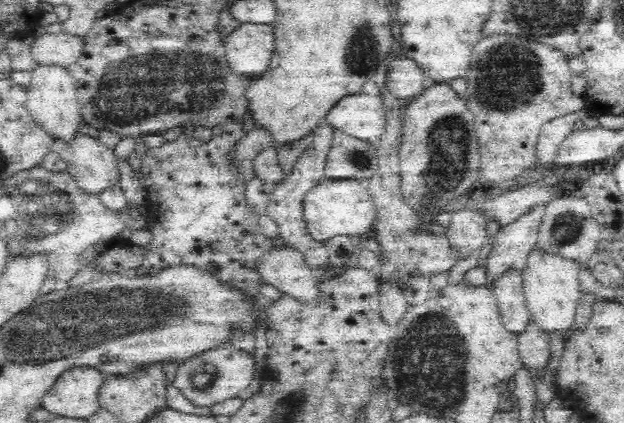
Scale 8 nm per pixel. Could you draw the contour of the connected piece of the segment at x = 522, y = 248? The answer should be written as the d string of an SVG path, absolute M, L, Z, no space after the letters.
M538 205L510 225L499 229L487 257L488 275L485 286L490 290L508 271L522 273L526 268L530 253L535 249L537 229L544 209L546 206Z

